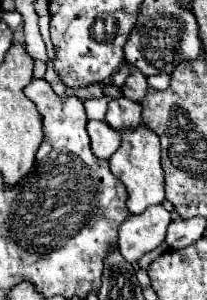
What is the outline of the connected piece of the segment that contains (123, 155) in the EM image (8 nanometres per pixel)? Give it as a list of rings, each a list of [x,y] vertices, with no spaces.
[[[140,124],[136,130],[120,130],[120,136],[122,136],[122,144],[108,160],[110,170],[128,190],[130,212],[140,214],[146,208],[158,206],[166,200],[166,194],[164,194],[166,180],[164,180],[164,170],[160,164],[160,142],[158,142],[158,136],[146,130],[144,124]]]

